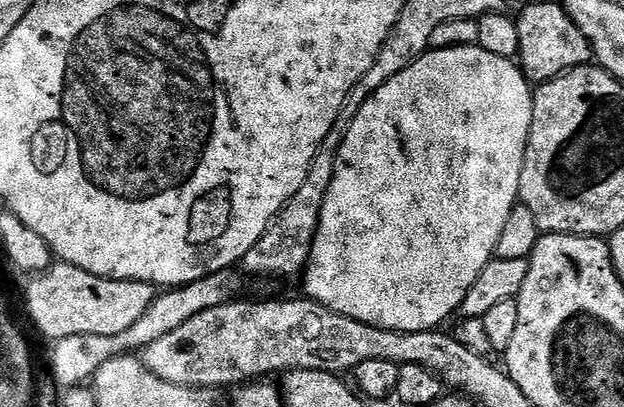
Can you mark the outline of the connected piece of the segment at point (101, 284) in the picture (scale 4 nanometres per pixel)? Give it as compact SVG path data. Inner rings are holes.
M66 263L52 264L44 273L32 276L27 285L27 313L31 321L52 342L65 339L69 335L117 335L125 331L150 307L157 296L156 286L148 281L111 281L98 277L89 271L81 271Z

